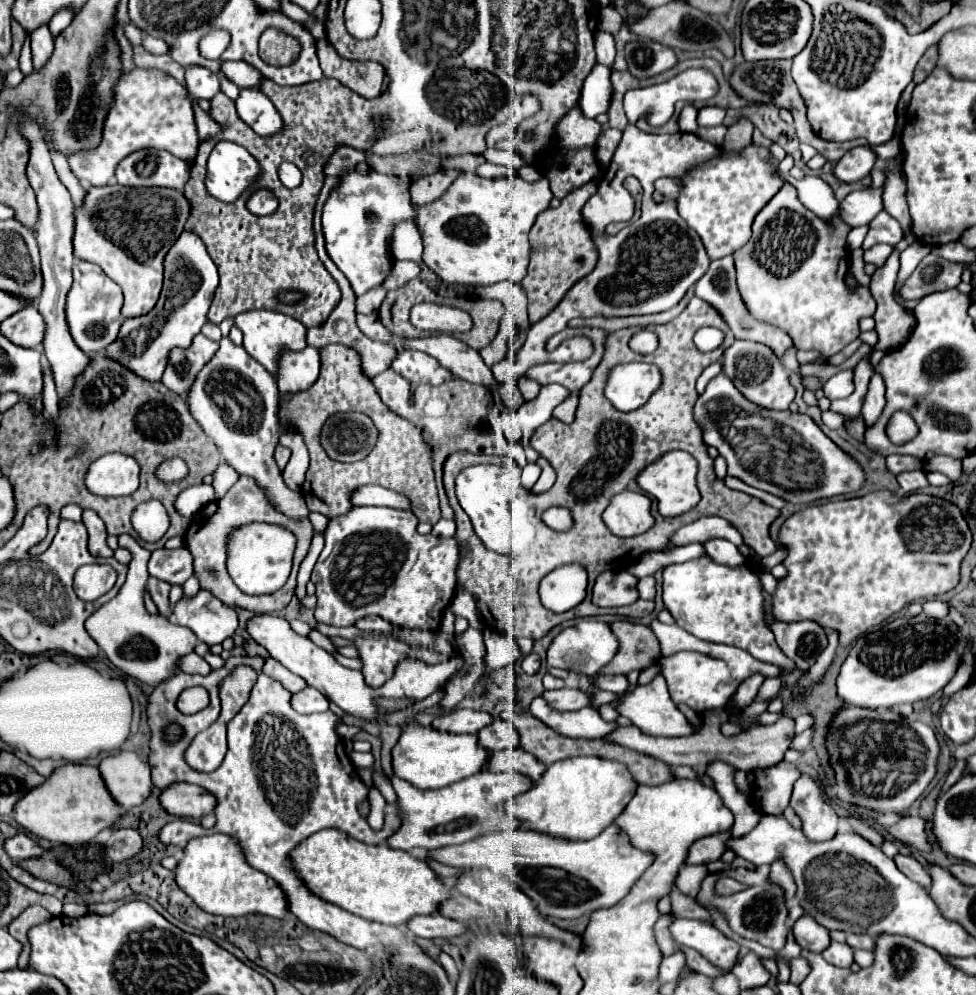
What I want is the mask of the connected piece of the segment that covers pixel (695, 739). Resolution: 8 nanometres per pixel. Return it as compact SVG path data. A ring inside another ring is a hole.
M726 709L707 710L704 718L704 726L700 732L694 732L694 734L682 736L682 738L654 738L648 734L642 734L636 726L628 726L628 728L614 730L610 736L606 736L606 740L620 744L620 746L628 746L642 754L654 756L672 766L686 764L692 768L704 768L712 760L724 760L732 766L736 766L738 770L750 772L752 768L768 768L768 766L778 764L784 758L784 752L790 748L792 738L794 738L794 720L788 716L780 718L772 726L752 726L748 732L742 732L740 736L722 734L720 726L729 721L729 713Z

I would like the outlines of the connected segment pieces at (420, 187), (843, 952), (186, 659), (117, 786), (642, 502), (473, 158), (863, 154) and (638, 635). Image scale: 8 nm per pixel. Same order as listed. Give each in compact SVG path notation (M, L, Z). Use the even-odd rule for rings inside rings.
M438 170L432 176L418 179L410 187L412 204L418 206L418 204L430 204L432 200L438 200L458 174L460 172L456 170Z
M832 942L824 952L822 952L824 960L834 964L834 966L842 966L848 968L854 960L852 960L852 948L848 944L840 944L840 942Z
M190 652L188 656L182 656L178 668L182 672L186 672L186 674L202 674L202 676L206 676L210 672L208 662L202 656L198 656L196 652Z
M118 752L106 756L98 766L102 778L114 796L114 800L124 808L140 806L152 794L152 778L148 760L136 752Z
M636 492L616 494L604 510L602 518L612 534L622 536L638 536L654 526L654 516L650 514L650 498Z
M465 154L445 158L442 162L442 168L474 172L483 162L485 159L482 155Z
M856 146L842 156L840 162L834 166L834 174L842 182L858 182L870 174L876 162L876 154L870 146Z
M620 620L612 624L612 632L620 640L614 660L600 670L600 674L628 674L632 670L644 670L660 660L660 644L654 632L644 624Z

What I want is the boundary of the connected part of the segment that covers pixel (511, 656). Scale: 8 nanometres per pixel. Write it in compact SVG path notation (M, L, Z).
M486 628L484 630L484 644L488 650L486 664L490 670L502 670L522 658L520 646L508 634L496 634L494 630Z

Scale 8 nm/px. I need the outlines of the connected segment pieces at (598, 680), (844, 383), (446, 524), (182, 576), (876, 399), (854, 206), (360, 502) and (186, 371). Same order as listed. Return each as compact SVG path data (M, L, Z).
M594 676L594 686L598 690L608 690L614 694L622 694L626 692L626 688L630 686L626 676Z
M854 368L850 370L840 370L838 374L834 374L826 384L824 384L824 394L828 400L836 400L836 398L848 398L854 392Z
M440 518L440 520L434 524L432 534L434 534L434 536L452 538L452 536L454 536L454 520L444 520L444 518Z
M158 548L148 560L148 572L168 584L184 584L194 574L194 560L188 548Z
M872 374L872 380L870 380L870 390L866 394L866 400L864 400L864 408L862 408L862 416L864 416L864 424L866 428L874 426L876 420L880 418L882 410L886 406L886 398L884 398L884 380L880 374Z
M864 188L850 192L840 202L840 218L852 228L858 224L870 224L872 218L884 210L882 188Z
M360 486L354 494L350 494L352 506L388 506L398 510L410 510L410 500L404 496L398 496L398 492L392 492L382 486Z
M202 333L197 334L188 350L174 350L170 354L172 358L162 376L162 384L184 396L196 374L204 368L204 364L208 364L208 360L212 360L218 348L218 342L208 339Z

